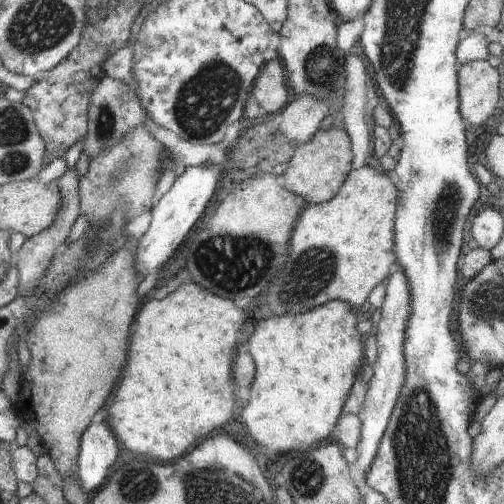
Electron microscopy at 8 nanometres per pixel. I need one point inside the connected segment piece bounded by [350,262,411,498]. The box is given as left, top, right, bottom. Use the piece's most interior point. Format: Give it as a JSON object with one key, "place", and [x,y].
{"place":[390,368]}

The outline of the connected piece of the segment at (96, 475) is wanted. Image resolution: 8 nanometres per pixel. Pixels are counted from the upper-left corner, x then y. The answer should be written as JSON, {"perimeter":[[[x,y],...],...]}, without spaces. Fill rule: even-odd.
{"perimeter":[[[104,416],[92,422],[81,436],[77,474],[88,498],[105,483],[118,458],[116,440]]]}

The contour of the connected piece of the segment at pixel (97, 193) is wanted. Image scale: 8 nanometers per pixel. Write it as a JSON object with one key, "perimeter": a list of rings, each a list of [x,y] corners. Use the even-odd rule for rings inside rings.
{"perimeter":[[[150,123],[127,132],[120,144],[110,147],[89,162],[89,169],[79,180],[79,210],[87,219],[107,219],[112,209],[122,209],[125,221],[151,210],[159,196],[164,145],[150,136]]]}

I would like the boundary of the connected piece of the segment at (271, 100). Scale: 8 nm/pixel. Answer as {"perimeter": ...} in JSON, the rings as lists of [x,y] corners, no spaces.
{"perimeter":[[[280,59],[266,62],[251,88],[251,99],[257,102],[260,108],[264,109],[267,113],[278,113],[288,104],[288,88],[286,88],[284,83],[285,77],[286,72]]]}

